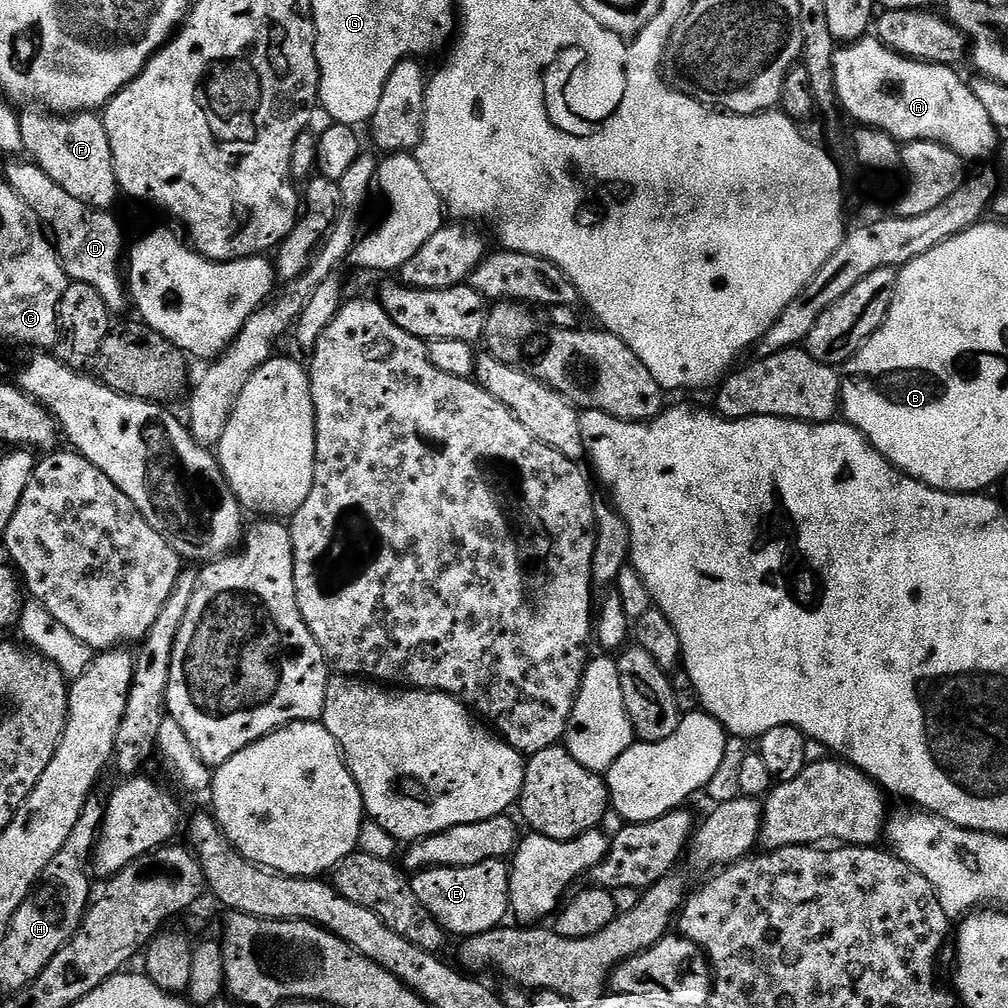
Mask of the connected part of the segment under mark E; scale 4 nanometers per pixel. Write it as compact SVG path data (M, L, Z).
M487 860L478 862L478 866L462 866L461 868L425 868L423 872L415 873L411 877L414 894L418 894L418 902L434 914L445 933L456 935L456 938L486 934L486 930L494 930L509 919L510 909L510 874L509 865L504 860Z

